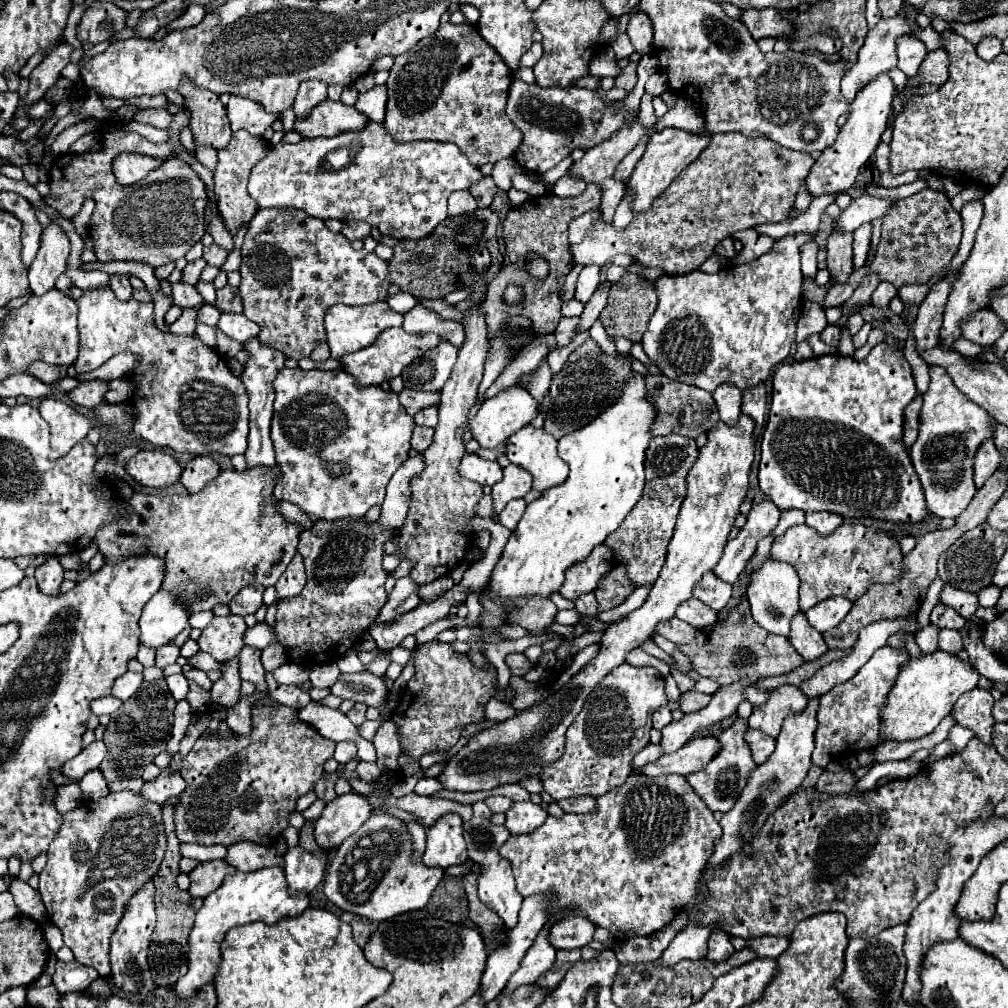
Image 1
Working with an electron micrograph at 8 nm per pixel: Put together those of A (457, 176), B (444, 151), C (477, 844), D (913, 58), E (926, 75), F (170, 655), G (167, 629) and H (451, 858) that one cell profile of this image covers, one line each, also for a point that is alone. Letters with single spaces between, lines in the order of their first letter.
A B
C
D
E
F
G
H

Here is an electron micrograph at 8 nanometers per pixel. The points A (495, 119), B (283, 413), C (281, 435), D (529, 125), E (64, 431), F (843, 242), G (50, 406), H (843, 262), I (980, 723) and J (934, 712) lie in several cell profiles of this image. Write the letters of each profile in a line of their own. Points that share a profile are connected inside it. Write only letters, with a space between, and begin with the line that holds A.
A
B C
D
E G
F H
I
J

